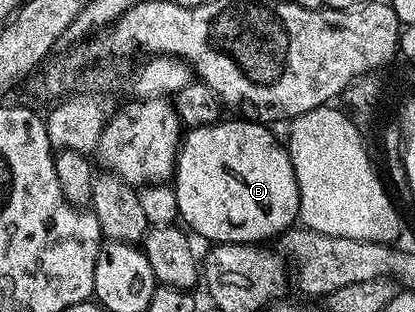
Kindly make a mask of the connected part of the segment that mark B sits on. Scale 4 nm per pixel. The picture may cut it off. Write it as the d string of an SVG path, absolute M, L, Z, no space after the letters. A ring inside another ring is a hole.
M222 118L215 123L204 124L199 128L189 129L189 131L181 137L178 145L178 157L174 161L172 187L176 196L176 206L178 207L181 223L185 225L195 237L197 237L196 235L203 236L206 242L216 244L258 244L259 242L269 241L266 240L269 236L275 235L274 237L277 237L298 220L298 183L296 182L296 174L292 170L292 162L290 161L290 153L287 145L283 143L283 141L281 144L281 142L266 129L269 127L267 127L265 123L253 118L234 119L238 120L225 120L225 118Z

